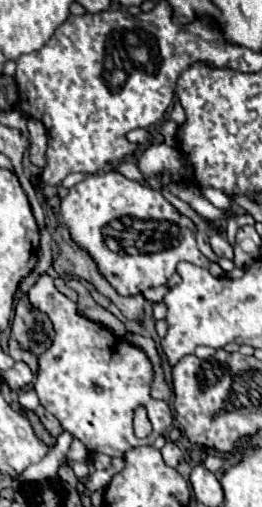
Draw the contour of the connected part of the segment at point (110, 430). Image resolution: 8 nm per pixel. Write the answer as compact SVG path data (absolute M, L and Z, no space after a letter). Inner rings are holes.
M42 275L36 281L36 285L28 291L26 297L34 309L48 315L48 319L52 321L54 331L56 331L52 347L44 355L38 357L40 371L38 371L38 379L36 379L34 389L38 393L42 407L46 407L60 421L64 431L68 431L72 437L80 439L90 453L104 453L110 457L122 457L132 447L152 445L158 435L168 431L168 427L172 425L172 411L170 411L166 401L158 401L158 399L150 397L150 387L154 381L154 369L152 369L152 363L142 349L138 349L136 345L132 345L124 337L114 335L102 323L96 323L96 321L82 317L78 313L78 305L54 287L54 279L50 275ZM138 405L146 407L148 419L152 423L152 433L144 439L138 439L134 435L134 429L132 429L132 413Z

